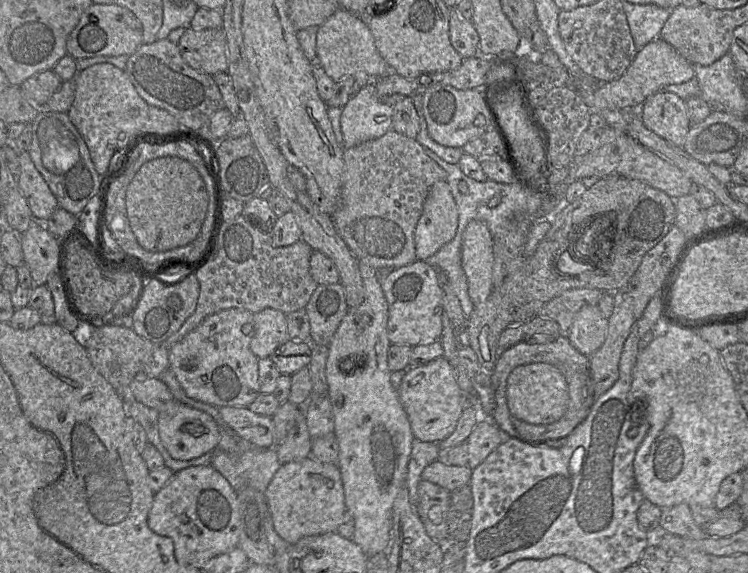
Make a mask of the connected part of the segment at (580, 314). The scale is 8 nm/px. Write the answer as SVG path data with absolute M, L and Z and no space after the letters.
M597 305L583 306L574 316L567 337L583 355L592 356L604 343L608 329L608 318Z

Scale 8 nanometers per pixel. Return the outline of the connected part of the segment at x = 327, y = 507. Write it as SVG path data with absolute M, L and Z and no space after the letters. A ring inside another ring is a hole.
M311 455L281 464L264 495L274 530L291 545L306 536L335 532L346 511L338 465L320 462Z

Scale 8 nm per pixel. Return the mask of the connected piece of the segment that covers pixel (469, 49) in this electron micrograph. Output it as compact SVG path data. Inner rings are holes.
M450 8L449 34L452 46L464 59L480 55L480 38L472 21L461 16L456 8Z

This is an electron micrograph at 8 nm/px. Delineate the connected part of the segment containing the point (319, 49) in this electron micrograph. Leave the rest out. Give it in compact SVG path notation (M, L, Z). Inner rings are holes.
M343 8L338 9L317 28L316 54L326 74L335 82L355 75L381 78L393 72L378 52L367 22L361 16Z

